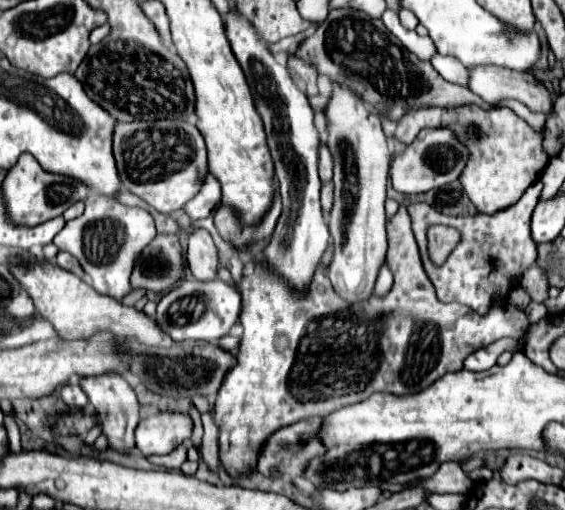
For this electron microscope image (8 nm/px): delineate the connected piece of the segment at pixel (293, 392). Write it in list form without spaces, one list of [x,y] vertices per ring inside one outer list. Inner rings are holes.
[[[399,207],[397,215],[387,223],[387,238],[386,261],[394,279],[391,291],[383,297],[373,293],[369,299],[357,305],[347,303],[341,295],[335,293],[323,263],[317,267],[313,281],[303,293],[297,293],[291,285],[287,285],[287,281],[263,259],[255,259],[253,273],[241,277],[239,289],[243,297],[243,311],[239,319],[243,325],[243,335],[235,355],[237,363],[225,375],[215,401],[219,455],[225,469],[233,477],[245,475],[249,469],[253,469],[259,445],[273,431],[313,415],[329,415],[345,405],[359,403],[373,393],[419,393],[441,379],[445,373],[459,371],[465,357],[473,351],[487,347],[503,337],[519,339],[529,327],[525,313],[509,303],[493,305],[493,309],[483,317],[461,303],[441,303],[435,297],[435,289],[423,269],[407,207]]]

